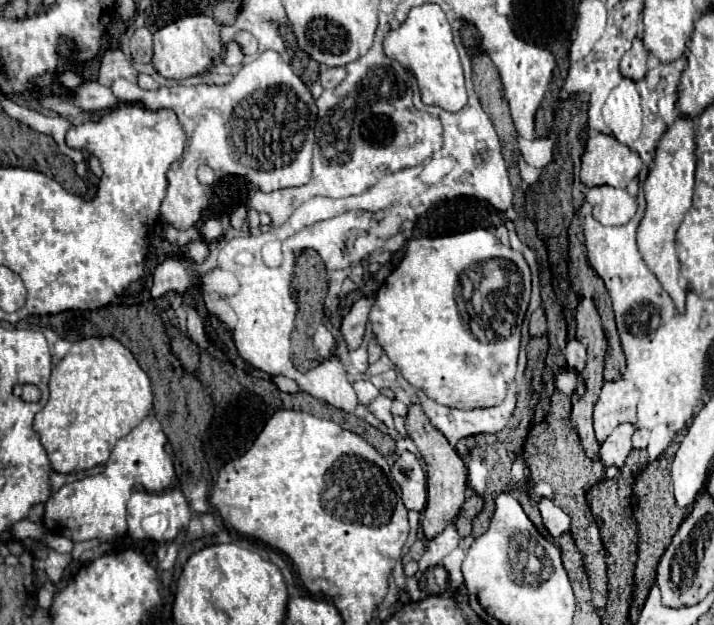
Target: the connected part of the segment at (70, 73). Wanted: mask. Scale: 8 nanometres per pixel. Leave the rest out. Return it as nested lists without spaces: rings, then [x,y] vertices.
[[[65,69],[63,73],[57,75],[57,81],[59,81],[59,85],[65,87],[65,89],[75,89],[75,87],[79,87],[79,85],[83,83],[83,77],[81,77],[81,73],[75,71],[75,69]]]

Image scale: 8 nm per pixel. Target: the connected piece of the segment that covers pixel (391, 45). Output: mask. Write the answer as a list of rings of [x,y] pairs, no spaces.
[[[437,3],[413,7],[407,19],[385,35],[383,51],[389,59],[395,59],[403,69],[415,75],[421,91],[421,101],[425,105],[437,105],[449,113],[457,113],[467,105],[463,67],[457,45],[453,41],[453,27]]]

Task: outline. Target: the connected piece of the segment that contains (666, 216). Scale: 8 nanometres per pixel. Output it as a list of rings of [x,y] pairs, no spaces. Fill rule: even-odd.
[[[679,115],[657,143],[657,155],[649,177],[643,185],[647,209],[637,229],[637,245],[647,267],[657,275],[663,289],[671,295],[677,309],[685,309],[685,289],[679,283],[679,257],[675,251],[675,233],[683,221],[683,215],[691,207],[695,175],[695,123],[687,115]]]

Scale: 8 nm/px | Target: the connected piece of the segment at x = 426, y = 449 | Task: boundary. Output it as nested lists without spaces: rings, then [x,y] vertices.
[[[409,405],[409,413],[405,417],[405,429],[407,435],[413,439],[413,443],[417,445],[425,465],[427,465],[427,505],[421,517],[421,527],[427,539],[433,539],[435,535],[439,535],[447,525],[449,519],[455,517],[461,509],[461,505],[465,503],[465,491],[467,491],[467,469],[461,461],[461,457],[457,455],[457,451],[449,445],[447,437],[439,431],[433,429],[429,417],[425,417],[425,411],[421,405]]]

